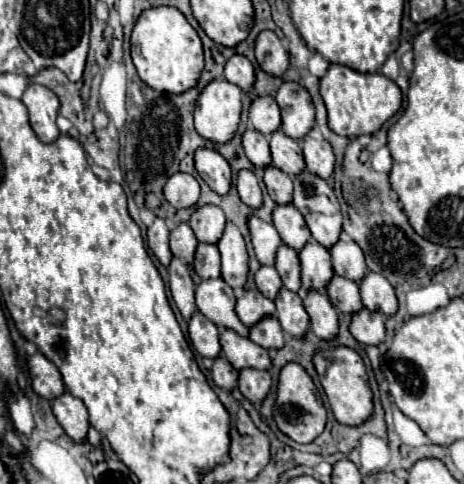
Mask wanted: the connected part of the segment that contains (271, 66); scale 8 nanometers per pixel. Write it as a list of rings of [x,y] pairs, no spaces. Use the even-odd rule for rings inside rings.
[[[263,31],[257,37],[255,57],[259,67],[271,77],[283,77],[289,67],[289,55],[273,31]]]

